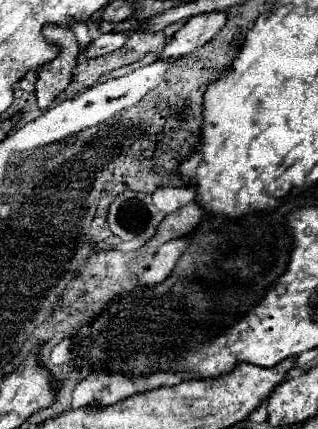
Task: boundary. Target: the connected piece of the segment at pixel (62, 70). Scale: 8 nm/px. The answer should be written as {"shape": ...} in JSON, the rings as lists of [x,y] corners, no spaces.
{"shape":[[[45,26],[43,34],[47,40],[55,40],[55,44],[61,46],[61,56],[37,70],[39,80],[35,84],[35,94],[39,110],[45,110],[69,86],[79,56],[79,42],[75,42],[77,38],[69,28]]]}

